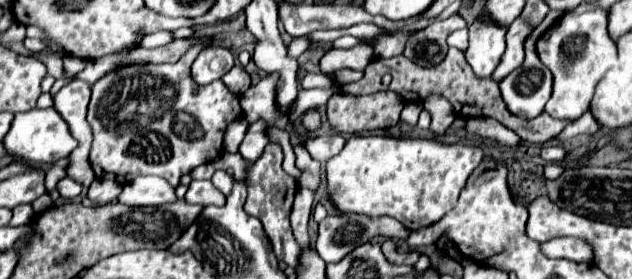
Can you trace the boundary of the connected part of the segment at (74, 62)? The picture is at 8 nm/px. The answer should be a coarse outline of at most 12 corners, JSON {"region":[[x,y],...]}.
{"region":[[65,55],[63,73],[69,81],[85,69],[83,59]]}

